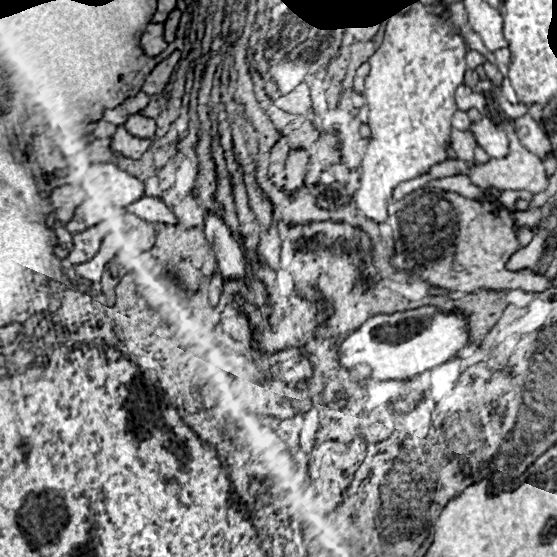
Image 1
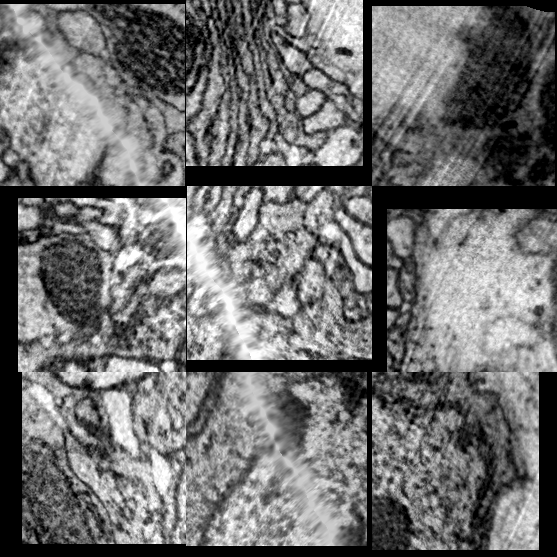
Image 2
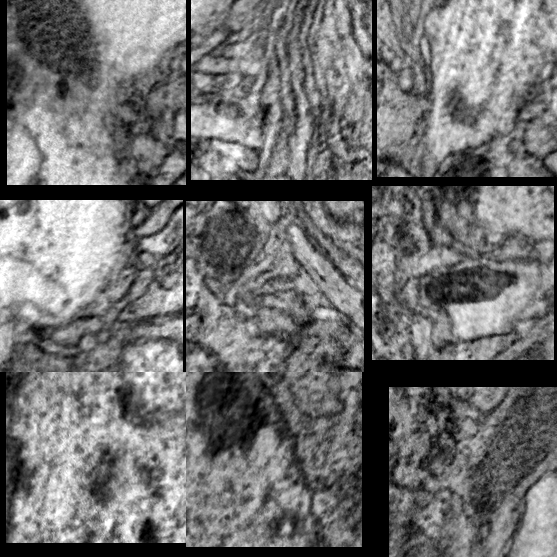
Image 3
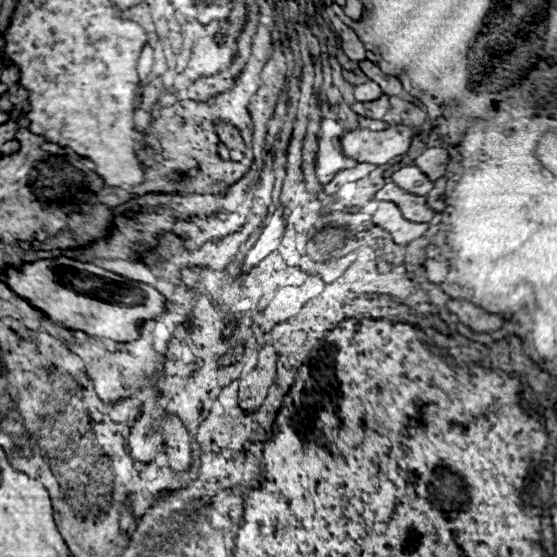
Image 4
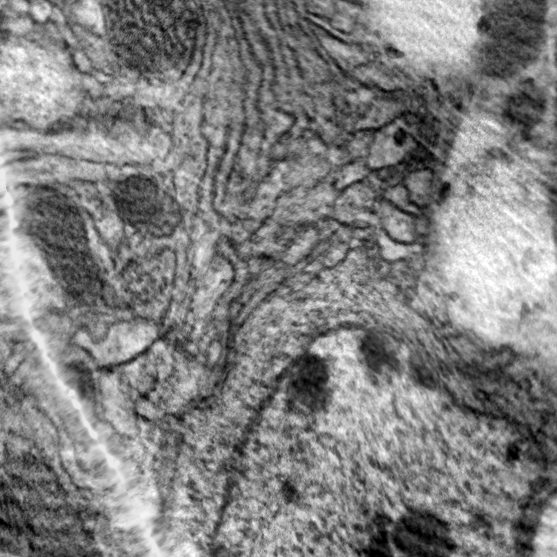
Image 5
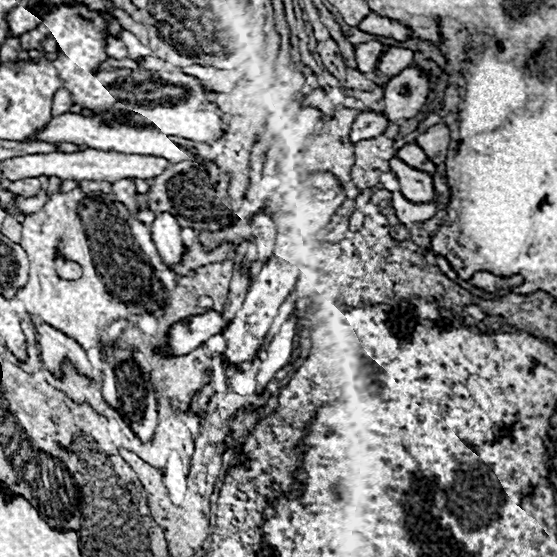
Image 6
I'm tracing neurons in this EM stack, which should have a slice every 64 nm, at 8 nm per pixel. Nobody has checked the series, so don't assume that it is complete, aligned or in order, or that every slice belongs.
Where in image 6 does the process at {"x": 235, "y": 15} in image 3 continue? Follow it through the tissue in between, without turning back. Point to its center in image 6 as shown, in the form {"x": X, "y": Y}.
{"x": 351, "y": 9}

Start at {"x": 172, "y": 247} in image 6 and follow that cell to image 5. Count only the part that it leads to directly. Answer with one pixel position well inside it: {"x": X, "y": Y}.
{"x": 111, "y": 226}

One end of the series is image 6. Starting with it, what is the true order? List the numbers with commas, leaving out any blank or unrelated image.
6, 5, 2, 1, 4, 3

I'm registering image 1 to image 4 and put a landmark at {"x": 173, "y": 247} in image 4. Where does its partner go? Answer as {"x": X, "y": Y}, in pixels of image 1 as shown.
{"x": 343, "y": 274}

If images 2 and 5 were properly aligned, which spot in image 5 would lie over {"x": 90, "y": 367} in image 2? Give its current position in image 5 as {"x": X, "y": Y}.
{"x": 82, "y": 321}

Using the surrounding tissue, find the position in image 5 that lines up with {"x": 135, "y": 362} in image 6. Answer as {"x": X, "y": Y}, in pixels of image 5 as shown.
{"x": 86, "y": 367}

